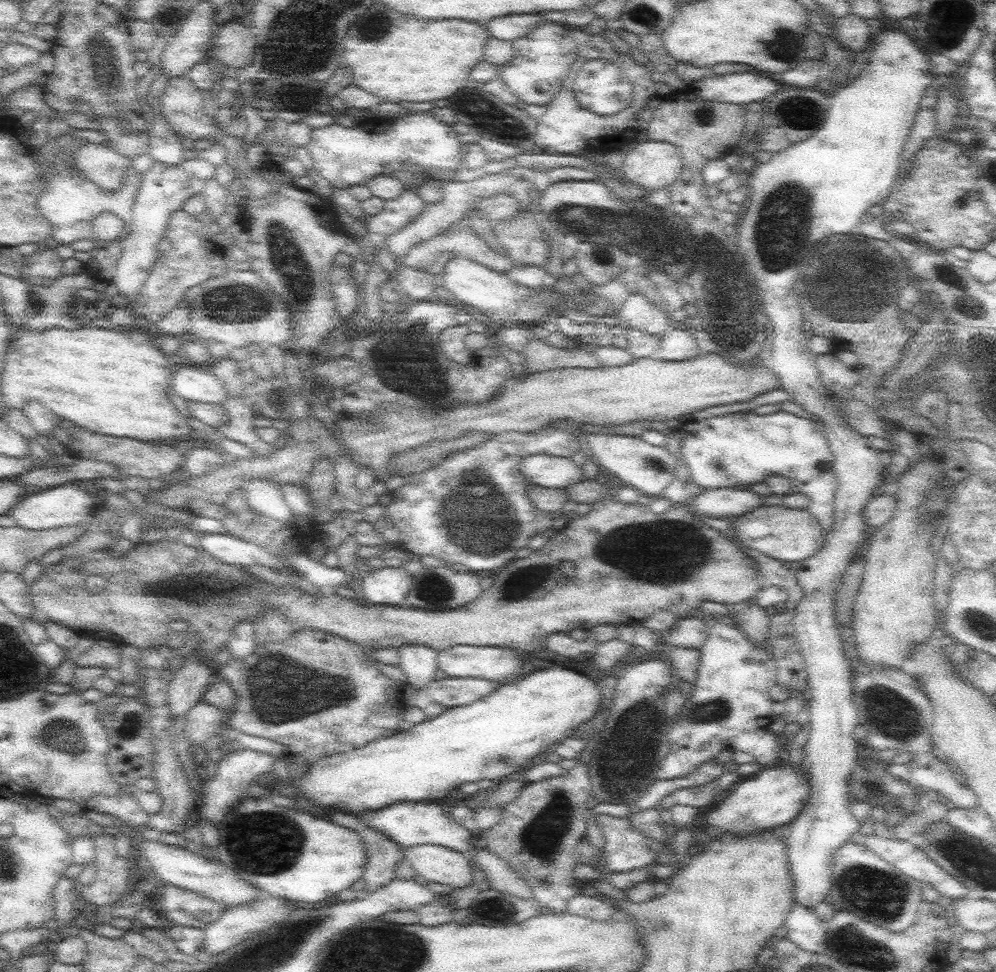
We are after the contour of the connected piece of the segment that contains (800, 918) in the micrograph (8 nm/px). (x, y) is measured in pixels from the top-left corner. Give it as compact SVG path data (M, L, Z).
M794 903L783 927L788 931L787 938L792 940L799 948L810 953L828 953L826 936L829 930L829 923L825 923L820 919L815 908Z

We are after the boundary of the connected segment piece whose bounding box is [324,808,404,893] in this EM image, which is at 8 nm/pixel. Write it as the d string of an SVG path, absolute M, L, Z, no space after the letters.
M324 808L332 822L346 826L350 830L356 830L364 844L366 844L366 854L368 854L368 863L364 869L363 880L365 881L365 890L376 892L384 885L388 884L395 878L397 864L402 860L402 846L398 841L386 837L378 829L368 827L360 816L338 812L332 808Z

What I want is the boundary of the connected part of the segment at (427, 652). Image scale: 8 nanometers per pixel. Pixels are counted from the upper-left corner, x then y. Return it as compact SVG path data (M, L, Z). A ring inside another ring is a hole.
M422 644L400 646L399 666L405 672L408 685L418 693L428 688L439 677L437 671L438 652Z

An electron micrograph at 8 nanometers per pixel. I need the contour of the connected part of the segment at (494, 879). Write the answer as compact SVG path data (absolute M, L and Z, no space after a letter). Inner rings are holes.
M486 848L473 850L469 849L469 856L474 856L474 862L482 871L486 873L491 888L496 888L504 894L512 894L516 898L530 900L534 896L532 887L520 877L518 872L500 856Z

